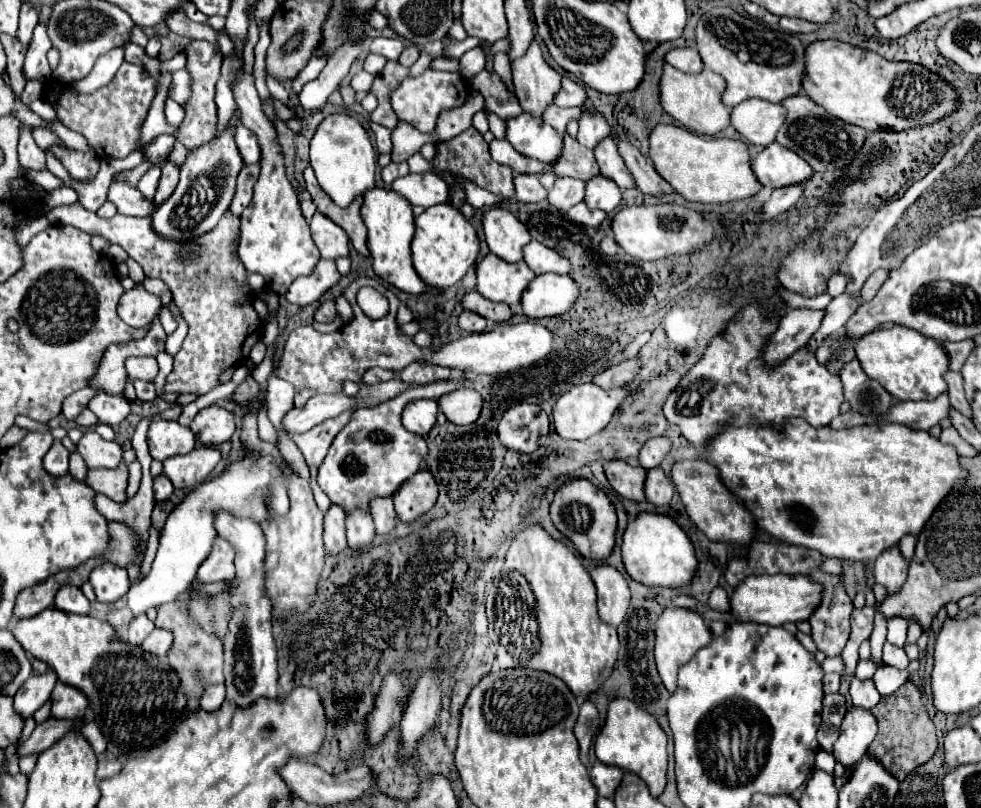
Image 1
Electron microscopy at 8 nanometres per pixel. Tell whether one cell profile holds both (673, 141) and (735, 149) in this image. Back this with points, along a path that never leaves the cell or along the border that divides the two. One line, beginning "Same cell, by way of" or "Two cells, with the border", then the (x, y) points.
Same cell, by way of (704, 144)

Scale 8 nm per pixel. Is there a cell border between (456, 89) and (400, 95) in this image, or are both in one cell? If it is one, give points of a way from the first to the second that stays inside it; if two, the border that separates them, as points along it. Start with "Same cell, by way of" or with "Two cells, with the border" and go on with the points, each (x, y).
Same cell, by way of (428, 89)

